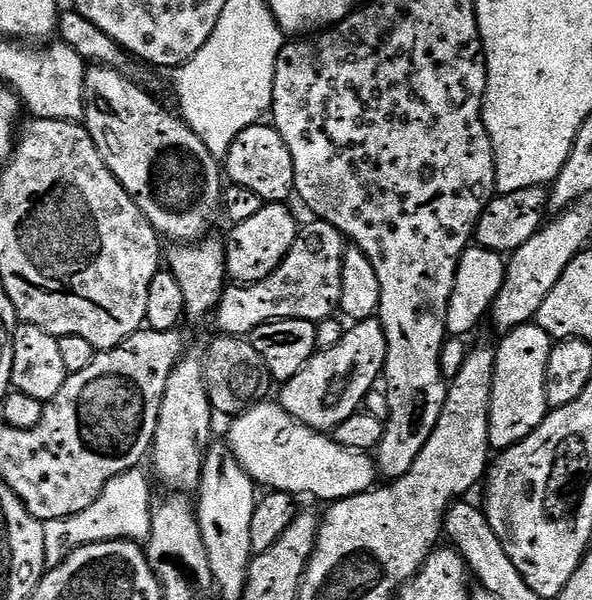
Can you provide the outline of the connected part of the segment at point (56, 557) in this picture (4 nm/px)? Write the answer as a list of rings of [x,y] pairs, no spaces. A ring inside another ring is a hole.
[[[138,468],[115,476],[109,481],[107,488],[103,488],[99,500],[95,500],[91,508],[63,520],[46,522],[43,528],[46,567],[63,564],[63,560],[67,560],[71,552],[87,544],[114,542],[120,538],[124,538],[126,542],[144,543],[149,537],[155,498],[149,495],[150,475],[145,475],[143,471],[144,469]]]

